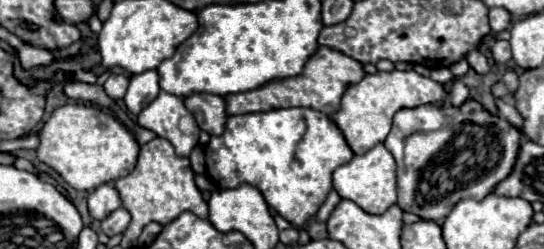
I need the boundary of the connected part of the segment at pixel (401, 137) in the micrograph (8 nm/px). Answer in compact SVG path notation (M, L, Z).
M466 99L460 107L454 105L418 105L400 109L392 119L392 129L384 139L384 147L394 155L398 165L398 205L402 211L422 219L442 221L452 207L462 199L484 199L492 189L512 173L516 153L520 151L520 131L500 115L492 115L476 99Z

